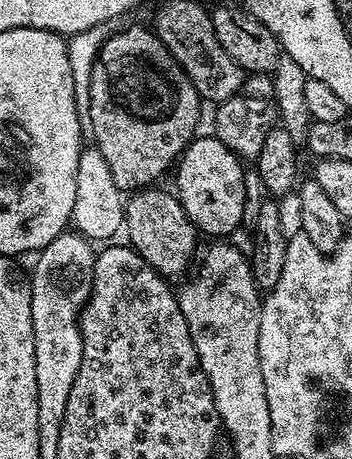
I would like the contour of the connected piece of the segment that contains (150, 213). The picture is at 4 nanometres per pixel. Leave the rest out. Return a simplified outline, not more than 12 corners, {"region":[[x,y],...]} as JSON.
{"region":[[172,191],[124,201],[128,243],[162,276],[199,252],[199,233]]}

